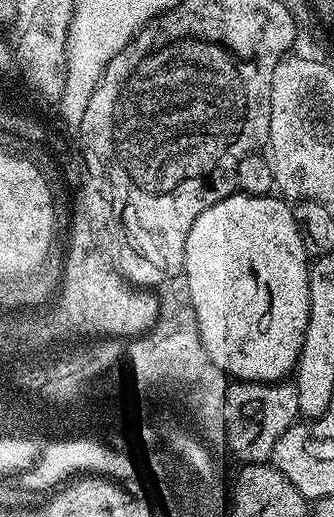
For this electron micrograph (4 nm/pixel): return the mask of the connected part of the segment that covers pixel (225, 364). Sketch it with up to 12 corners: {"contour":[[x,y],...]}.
{"contour":[[236,193],[185,241],[200,341],[235,381],[294,372],[309,256],[282,198]]}

